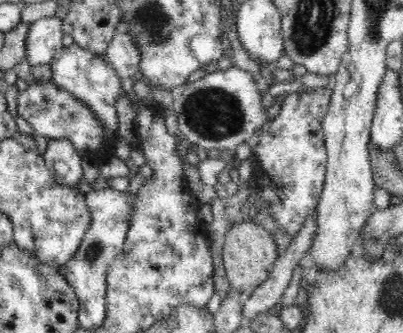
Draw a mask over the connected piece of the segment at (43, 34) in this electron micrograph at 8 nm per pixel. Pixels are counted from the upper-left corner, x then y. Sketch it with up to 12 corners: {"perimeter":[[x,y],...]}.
{"perimeter":[[63,20],[30,24],[26,59],[46,65],[62,51]]}

